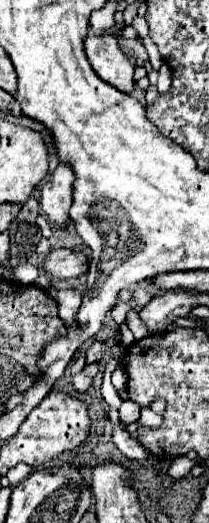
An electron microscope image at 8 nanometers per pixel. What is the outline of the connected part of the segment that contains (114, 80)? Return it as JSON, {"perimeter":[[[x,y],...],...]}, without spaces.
{"perimeter":[[[88,35],[84,47],[90,65],[100,79],[124,93],[134,89],[134,65],[120,51],[114,35]]]}

